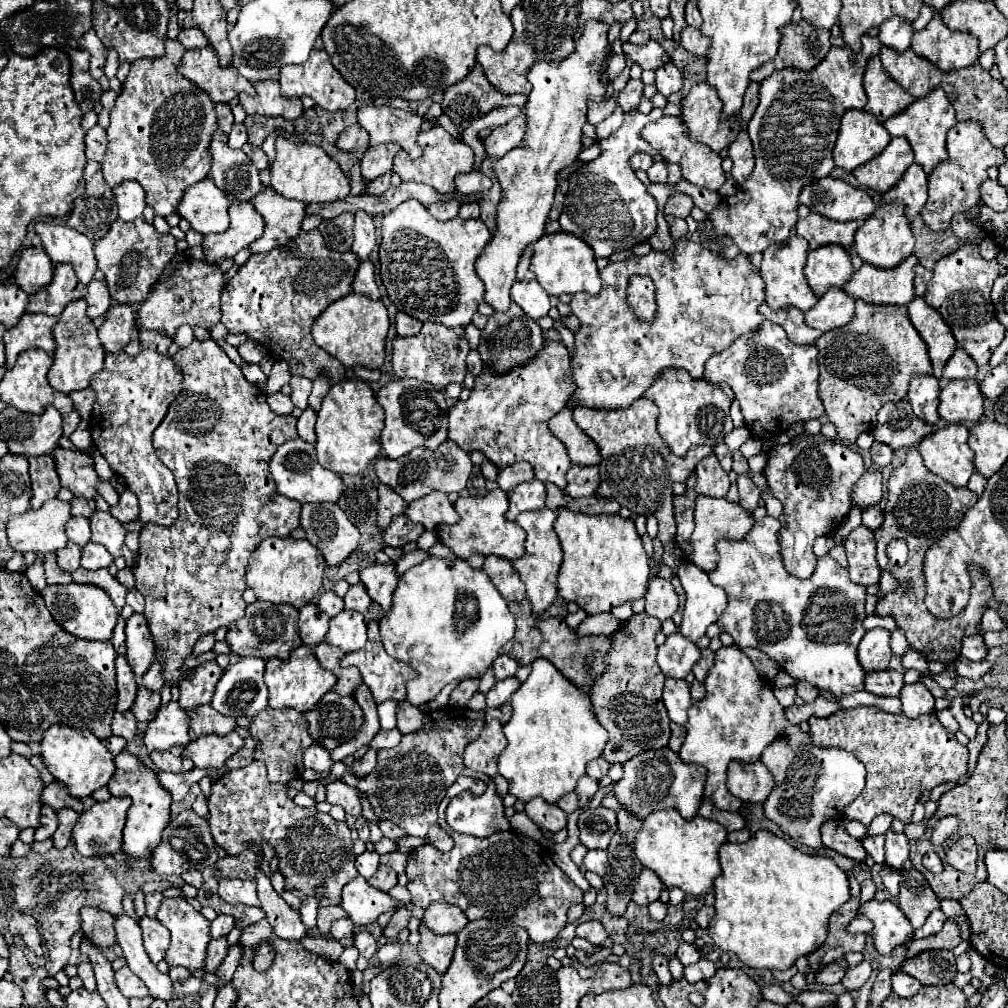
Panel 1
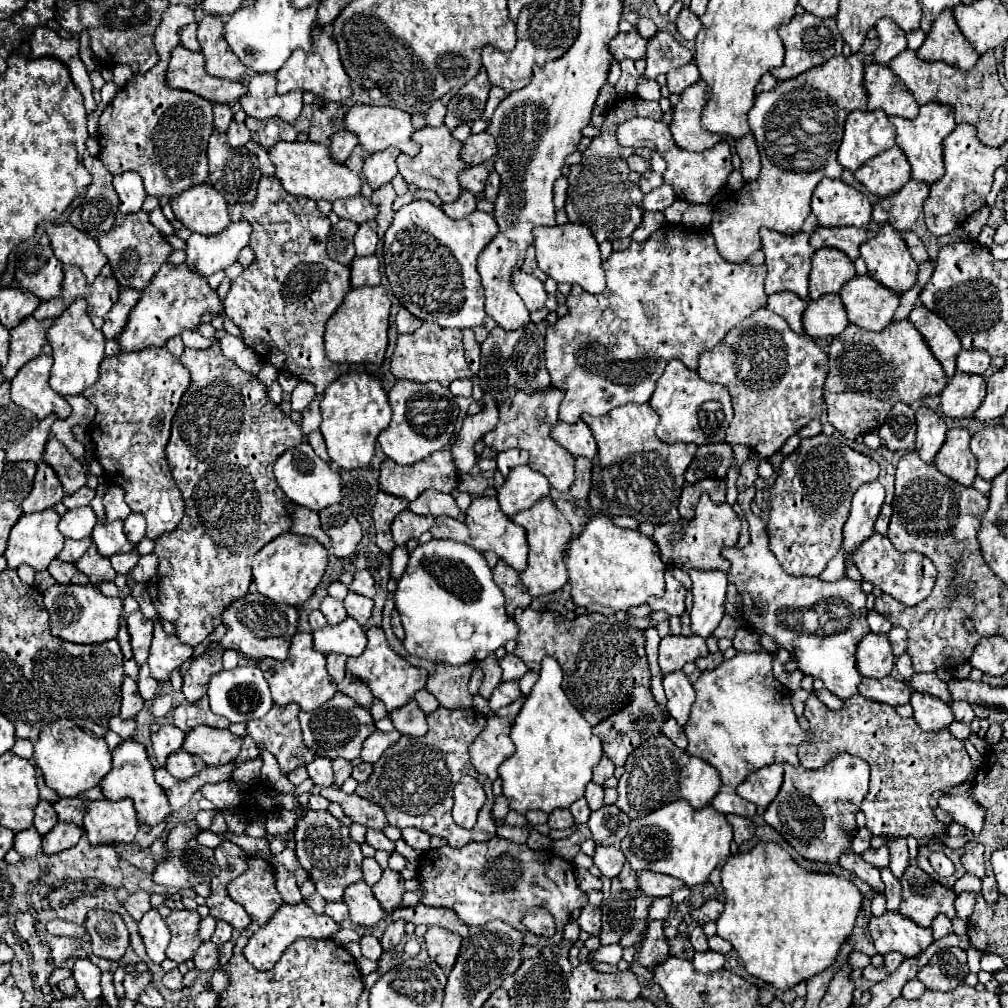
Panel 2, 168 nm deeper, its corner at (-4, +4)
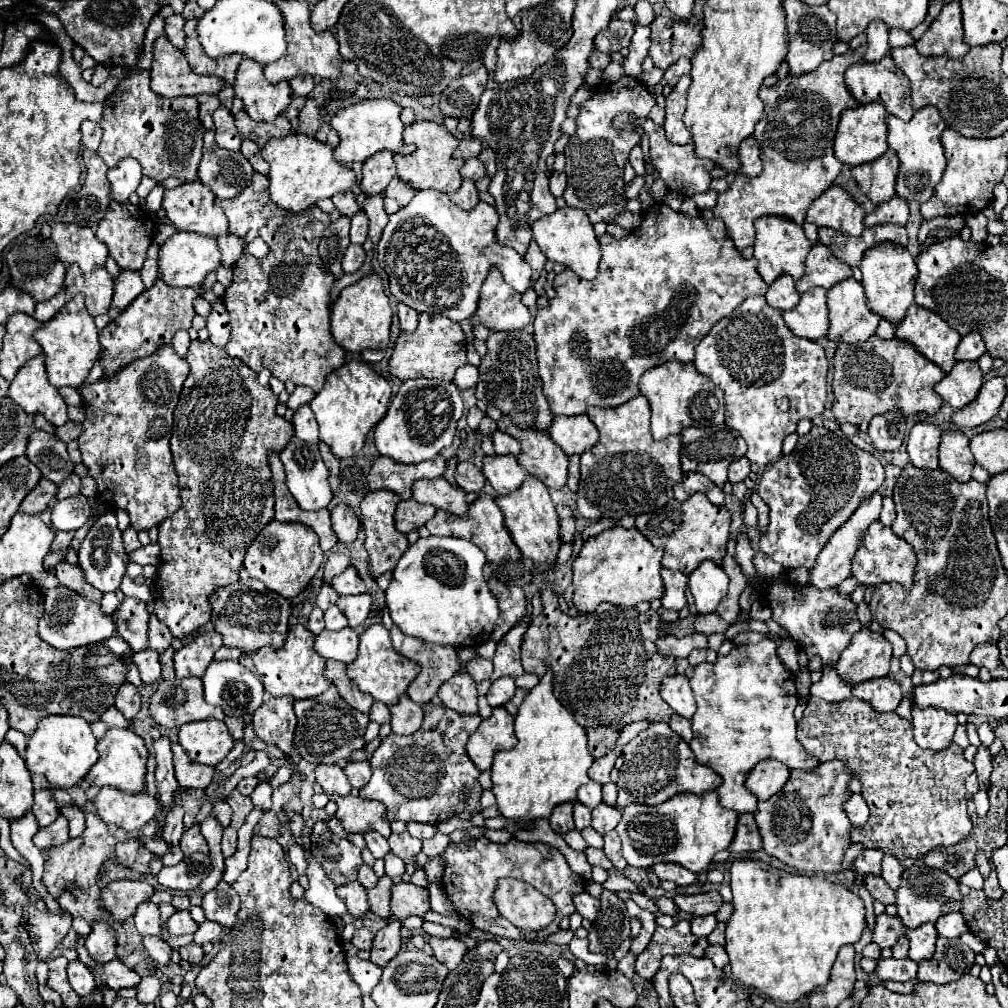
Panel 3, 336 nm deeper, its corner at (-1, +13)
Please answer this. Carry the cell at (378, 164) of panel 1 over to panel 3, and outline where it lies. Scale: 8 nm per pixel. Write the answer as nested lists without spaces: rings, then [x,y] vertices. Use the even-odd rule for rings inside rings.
[[[381,151],[373,155],[369,161],[363,163],[363,179],[361,179],[361,191],[365,195],[379,195],[385,193],[389,181],[395,177],[395,161],[393,153]]]

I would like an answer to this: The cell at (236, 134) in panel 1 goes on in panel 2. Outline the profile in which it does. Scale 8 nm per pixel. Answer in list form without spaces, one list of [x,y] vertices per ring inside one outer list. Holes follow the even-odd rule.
[[[232,122],[230,128],[228,128],[228,142],[230,146],[244,146],[248,140],[250,140],[250,132],[246,130],[246,124],[238,124],[238,122]]]

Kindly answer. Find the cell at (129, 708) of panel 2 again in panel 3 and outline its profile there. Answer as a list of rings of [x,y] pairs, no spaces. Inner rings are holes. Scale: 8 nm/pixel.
[[[123,683],[115,697],[115,707],[125,715],[127,721],[131,721],[139,713],[139,707],[141,707],[139,689],[131,683]]]

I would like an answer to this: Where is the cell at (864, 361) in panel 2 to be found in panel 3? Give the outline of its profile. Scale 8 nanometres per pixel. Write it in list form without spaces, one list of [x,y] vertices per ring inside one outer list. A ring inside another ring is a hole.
[[[869,337],[869,341],[857,345],[843,345],[835,353],[835,373],[833,373],[833,391],[835,403],[833,413],[839,423],[859,425],[863,419],[871,421],[875,415],[887,411],[901,411],[905,417],[927,413],[935,415],[943,401],[935,393],[935,383],[945,377],[937,365],[931,365],[925,357],[913,349],[913,345],[905,345],[905,341],[881,341],[879,337]]]

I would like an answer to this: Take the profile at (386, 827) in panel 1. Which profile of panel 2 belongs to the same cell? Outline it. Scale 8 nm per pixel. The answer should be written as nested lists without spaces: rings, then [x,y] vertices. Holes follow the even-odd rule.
[[[404,828],[402,830],[402,838],[406,840],[408,846],[412,846],[418,854],[426,852],[430,848],[430,836],[422,830],[416,830],[416,828]]]

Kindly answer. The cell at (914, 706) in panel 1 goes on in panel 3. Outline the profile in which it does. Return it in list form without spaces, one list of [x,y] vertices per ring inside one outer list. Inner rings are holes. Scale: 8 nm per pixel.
[[[913,707],[913,731],[915,741],[923,749],[941,751],[951,745],[957,729],[957,717],[941,709],[917,709]]]

